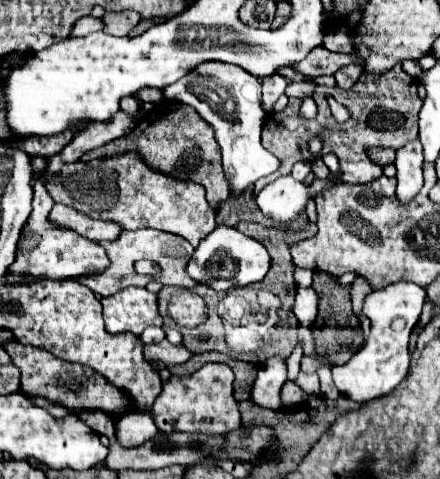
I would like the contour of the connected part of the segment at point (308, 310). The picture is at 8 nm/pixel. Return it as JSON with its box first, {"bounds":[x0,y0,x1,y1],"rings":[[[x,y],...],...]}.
{"bounds":[294,287,320,327],"rings":[[[300,287],[294,303],[294,313],[302,327],[310,327],[318,315],[318,303],[320,297],[314,287]]]}

